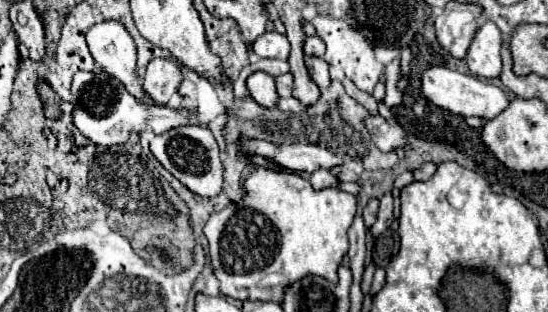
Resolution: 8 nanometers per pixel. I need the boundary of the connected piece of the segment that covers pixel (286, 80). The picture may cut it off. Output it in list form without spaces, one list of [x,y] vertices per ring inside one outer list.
[[[287,72],[287,74],[277,76],[275,80],[277,80],[277,92],[279,92],[279,96],[289,96],[291,94],[291,84],[293,84],[293,76]]]

